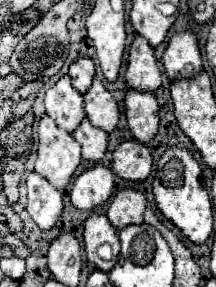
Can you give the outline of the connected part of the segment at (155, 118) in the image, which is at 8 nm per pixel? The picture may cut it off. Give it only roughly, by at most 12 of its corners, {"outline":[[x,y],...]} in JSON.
{"outline":[[126,92],[128,128],[150,144],[160,128],[158,102],[150,92]]}

